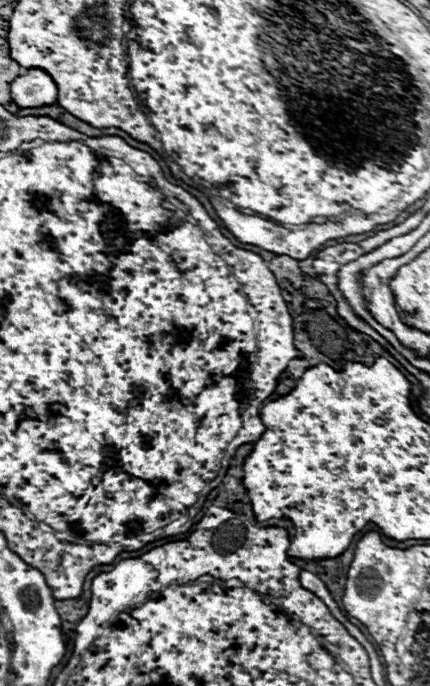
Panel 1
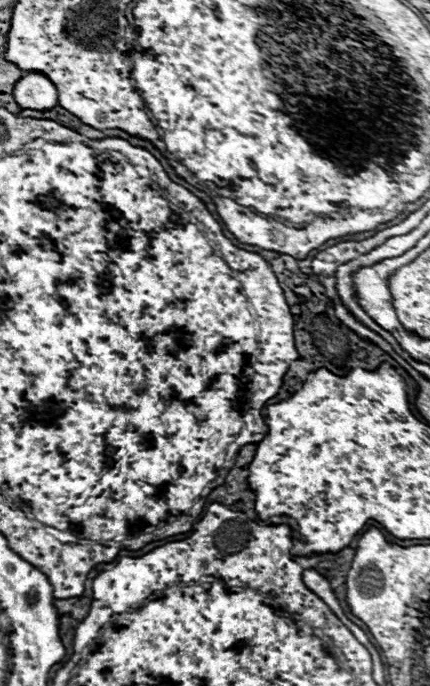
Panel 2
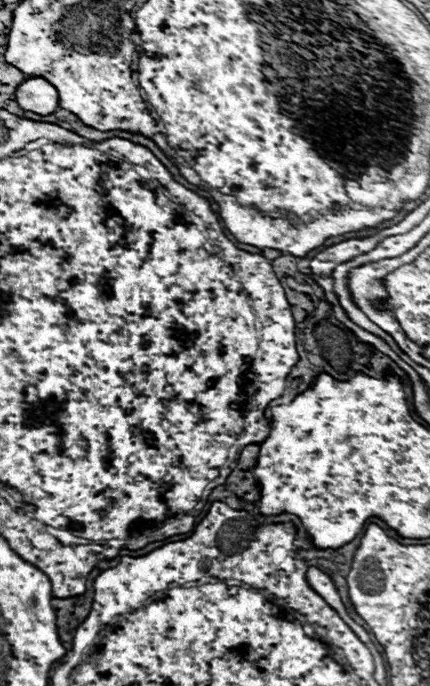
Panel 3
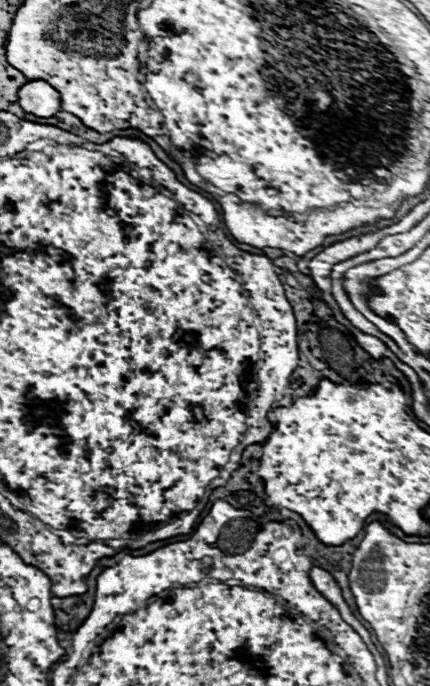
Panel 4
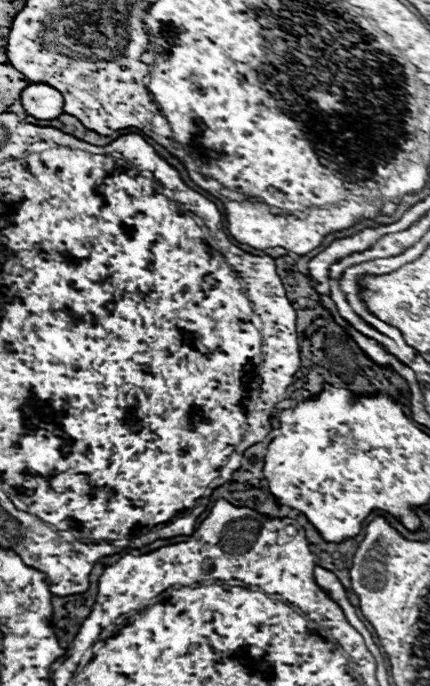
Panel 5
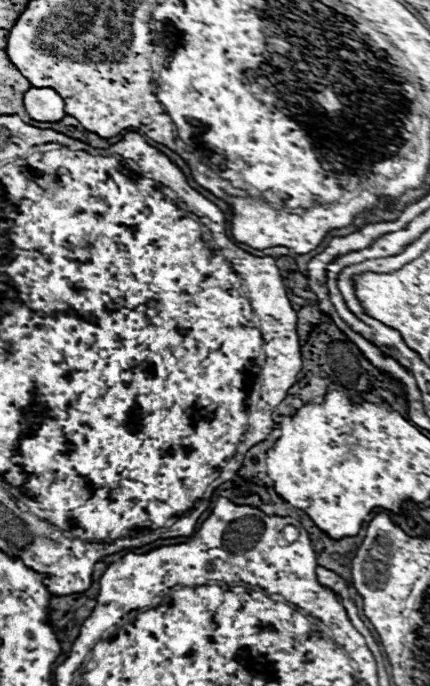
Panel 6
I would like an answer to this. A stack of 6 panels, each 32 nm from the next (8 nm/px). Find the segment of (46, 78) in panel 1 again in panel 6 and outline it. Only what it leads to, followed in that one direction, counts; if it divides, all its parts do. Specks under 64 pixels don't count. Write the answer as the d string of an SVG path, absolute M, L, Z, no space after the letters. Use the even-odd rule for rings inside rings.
M30 86L24 92L26 112L40 122L58 122L64 116L64 100L52 88Z

